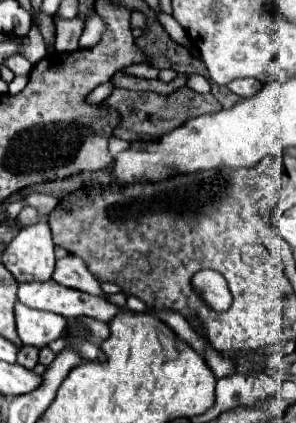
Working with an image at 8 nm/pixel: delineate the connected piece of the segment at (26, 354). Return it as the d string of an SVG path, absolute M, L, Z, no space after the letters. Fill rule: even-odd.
M22 346L16 362L24 364L26 368L34 368L36 362L38 362L38 348L34 348L34 346Z

